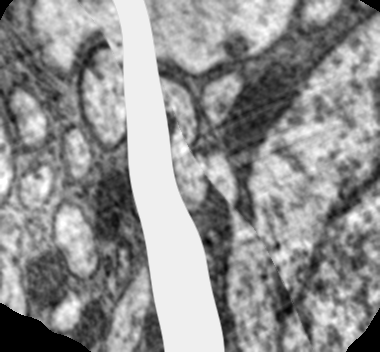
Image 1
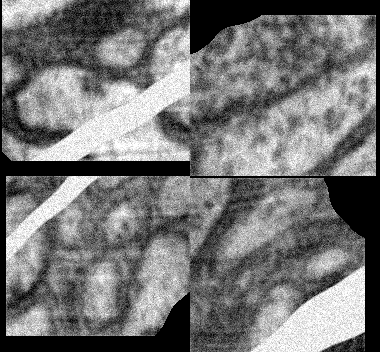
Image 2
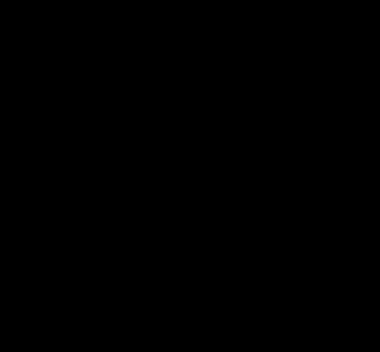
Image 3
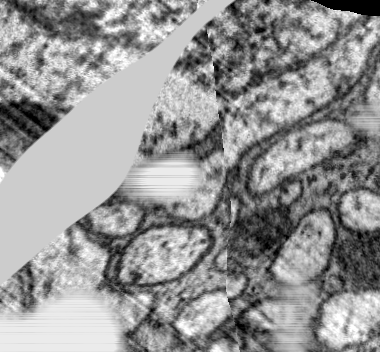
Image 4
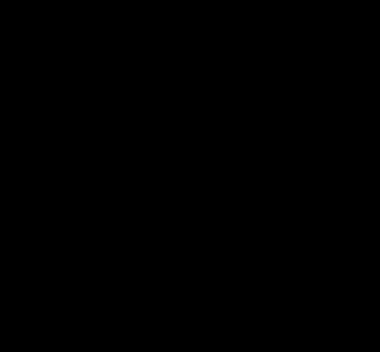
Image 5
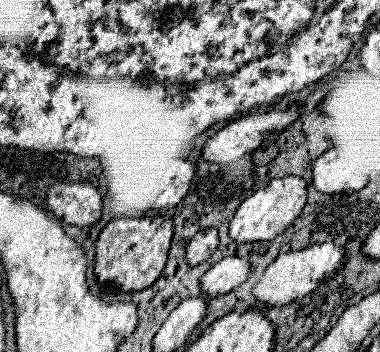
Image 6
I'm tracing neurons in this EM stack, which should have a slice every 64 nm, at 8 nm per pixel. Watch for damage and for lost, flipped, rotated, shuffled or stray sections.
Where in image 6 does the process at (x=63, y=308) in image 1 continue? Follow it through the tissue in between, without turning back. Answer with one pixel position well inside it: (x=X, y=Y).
(x=342, y=170)

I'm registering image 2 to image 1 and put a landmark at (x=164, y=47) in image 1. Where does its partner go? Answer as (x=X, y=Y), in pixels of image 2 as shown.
(x=164, y=145)

